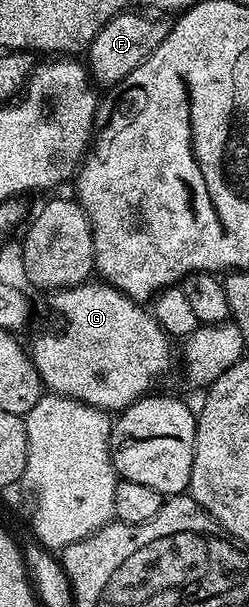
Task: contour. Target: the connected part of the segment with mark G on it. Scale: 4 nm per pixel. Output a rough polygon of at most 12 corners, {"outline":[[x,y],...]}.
{"outline":[[104,281],[58,290],[31,358],[52,394],[120,413],[171,335]]}

